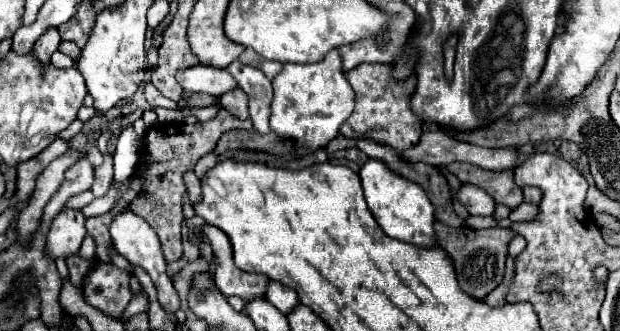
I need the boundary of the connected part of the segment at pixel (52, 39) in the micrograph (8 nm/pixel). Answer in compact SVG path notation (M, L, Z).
M47 28L47 32L43 32L43 38L39 38L39 40L35 42L33 52L35 52L35 56L37 56L43 64L49 64L49 58L51 58L51 54L57 50L59 42L61 42L61 36L59 36L57 28Z

